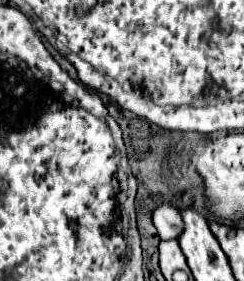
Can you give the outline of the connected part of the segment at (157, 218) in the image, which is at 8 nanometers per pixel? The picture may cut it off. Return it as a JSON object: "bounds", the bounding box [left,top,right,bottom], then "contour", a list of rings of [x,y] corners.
{"bounds":[153,205,183,241],"contour":[[[171,205],[157,207],[155,213],[153,213],[153,223],[157,227],[157,233],[159,233],[161,241],[179,239],[179,235],[183,233],[183,217]]]}

